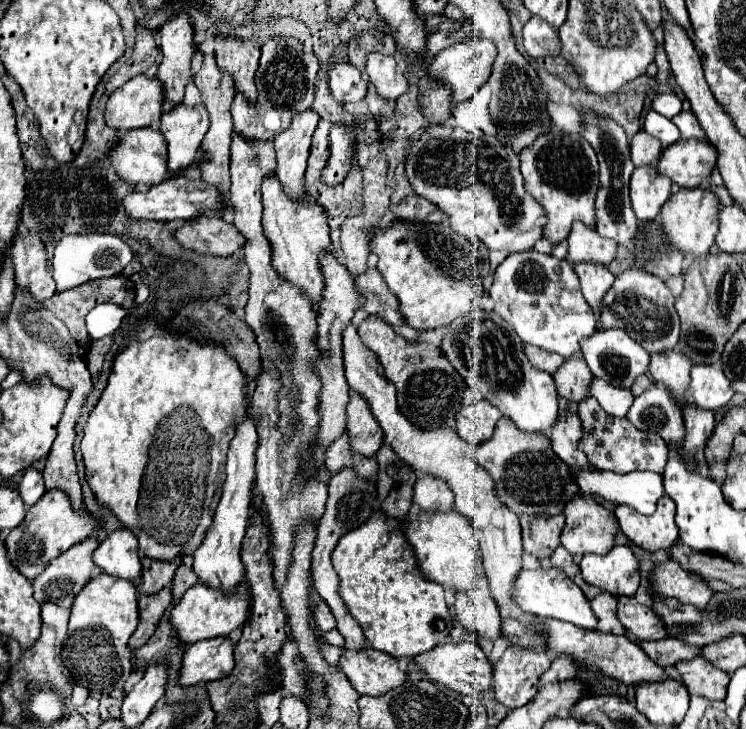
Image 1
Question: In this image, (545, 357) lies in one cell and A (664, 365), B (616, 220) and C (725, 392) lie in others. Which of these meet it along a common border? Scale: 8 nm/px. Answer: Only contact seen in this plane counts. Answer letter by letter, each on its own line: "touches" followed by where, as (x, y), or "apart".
A: apart
B: apart
C: apart

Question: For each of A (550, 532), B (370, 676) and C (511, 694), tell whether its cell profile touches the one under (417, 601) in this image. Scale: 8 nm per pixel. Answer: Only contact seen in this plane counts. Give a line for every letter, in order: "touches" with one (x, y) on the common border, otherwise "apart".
A: apart
B: touches (382, 651)
C: apart

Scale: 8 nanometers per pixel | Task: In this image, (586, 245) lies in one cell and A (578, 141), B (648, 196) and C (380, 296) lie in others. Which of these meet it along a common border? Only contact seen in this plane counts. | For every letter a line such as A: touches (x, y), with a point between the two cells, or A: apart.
A: touches (580, 222)
B: apart
C: apart

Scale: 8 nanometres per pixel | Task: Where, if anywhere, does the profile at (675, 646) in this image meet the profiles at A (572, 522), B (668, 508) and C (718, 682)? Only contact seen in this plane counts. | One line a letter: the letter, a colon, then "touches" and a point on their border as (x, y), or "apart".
A: apart
B: apart
C: touches (687, 659)

